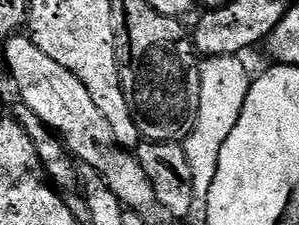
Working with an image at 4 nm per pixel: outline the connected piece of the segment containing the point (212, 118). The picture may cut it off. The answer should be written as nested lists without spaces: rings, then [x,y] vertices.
[[[239,55],[212,56],[201,61],[200,110],[197,111],[196,122],[192,134],[183,141],[185,157],[191,167],[193,194],[195,201],[204,202],[215,181],[216,166],[219,165],[220,150],[228,135],[235,129],[236,122],[243,110],[247,92],[252,83],[245,64]]]

